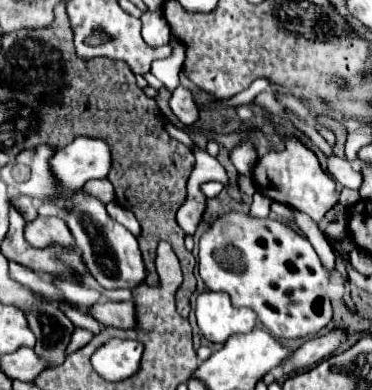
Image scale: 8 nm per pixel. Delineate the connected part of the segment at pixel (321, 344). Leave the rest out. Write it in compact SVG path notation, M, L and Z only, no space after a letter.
M337 327L337 329L331 329L327 335L321 335L321 337L315 337L311 341L307 341L305 345L301 345L289 361L285 361L283 365L283 371L285 373L291 373L293 369L301 369L301 367L313 367L317 363L321 363L323 359L331 357L337 347L347 341L349 337L349 331L345 327Z

